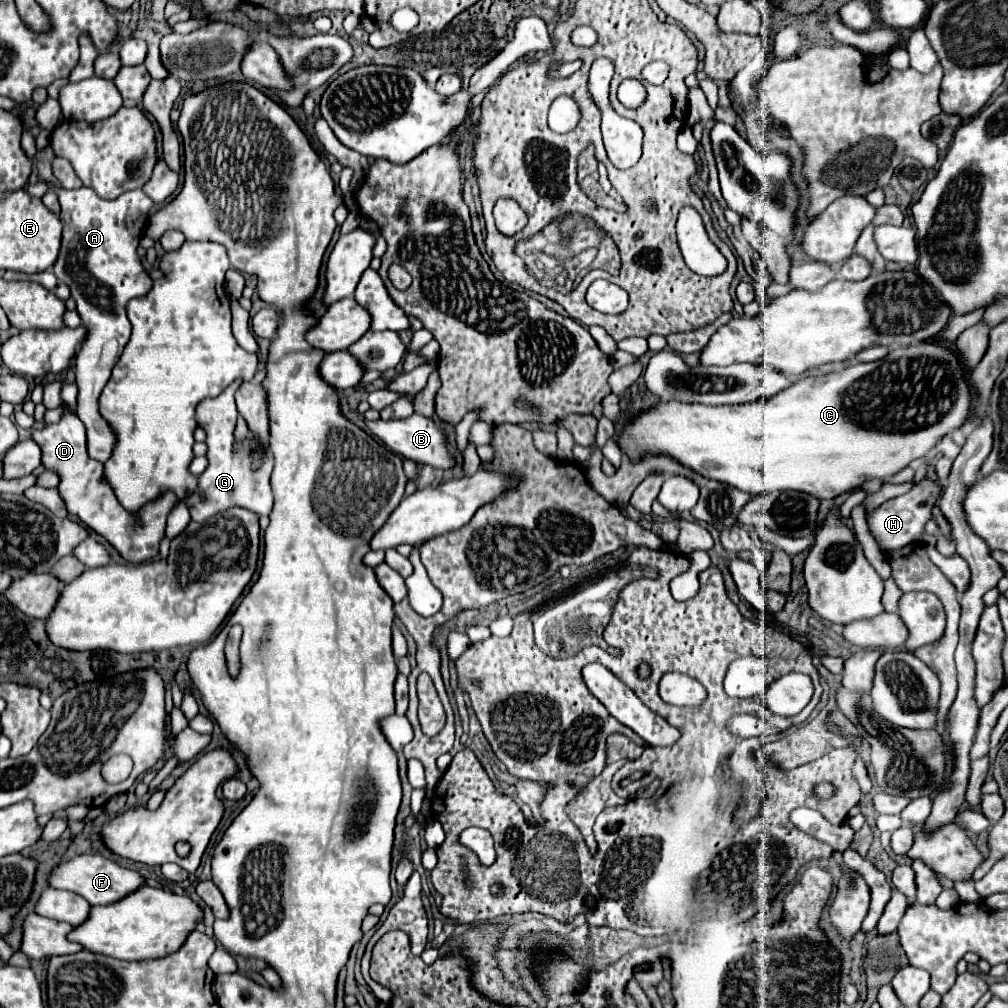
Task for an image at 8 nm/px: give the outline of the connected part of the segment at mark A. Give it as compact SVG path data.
M86 186L78 190L54 188L54 192L62 206L60 220L64 226L54 274L70 286L78 314L88 326L86 342L76 356L76 386L80 390L76 412L86 426L90 458L106 462L116 444L116 432L112 432L112 426L100 416L98 398L114 364L128 344L130 320L126 316L126 304L132 298L146 296L152 288L152 278L144 270L136 252L140 238L144 236L152 200L142 190L124 192L116 200L104 200Z

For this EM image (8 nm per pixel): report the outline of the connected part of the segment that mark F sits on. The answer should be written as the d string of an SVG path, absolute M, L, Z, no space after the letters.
M88 854L88 856L76 856L68 862L60 862L50 876L52 888L62 888L62 890L72 890L80 896L84 896L92 906L106 906L122 900L124 896L130 896L132 892L140 890L146 886L146 878L140 872L122 868L120 864L98 856L98 854Z

